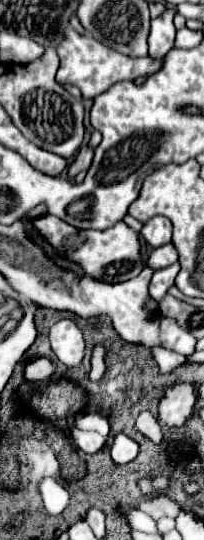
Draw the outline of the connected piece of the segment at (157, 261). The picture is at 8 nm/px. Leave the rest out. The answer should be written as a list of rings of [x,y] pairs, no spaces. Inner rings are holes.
[[[167,243],[167,245],[157,247],[157,249],[149,255],[147,265],[149,265],[153,271],[159,271],[159,269],[165,269],[176,261],[178,261],[177,251],[173,243]]]

